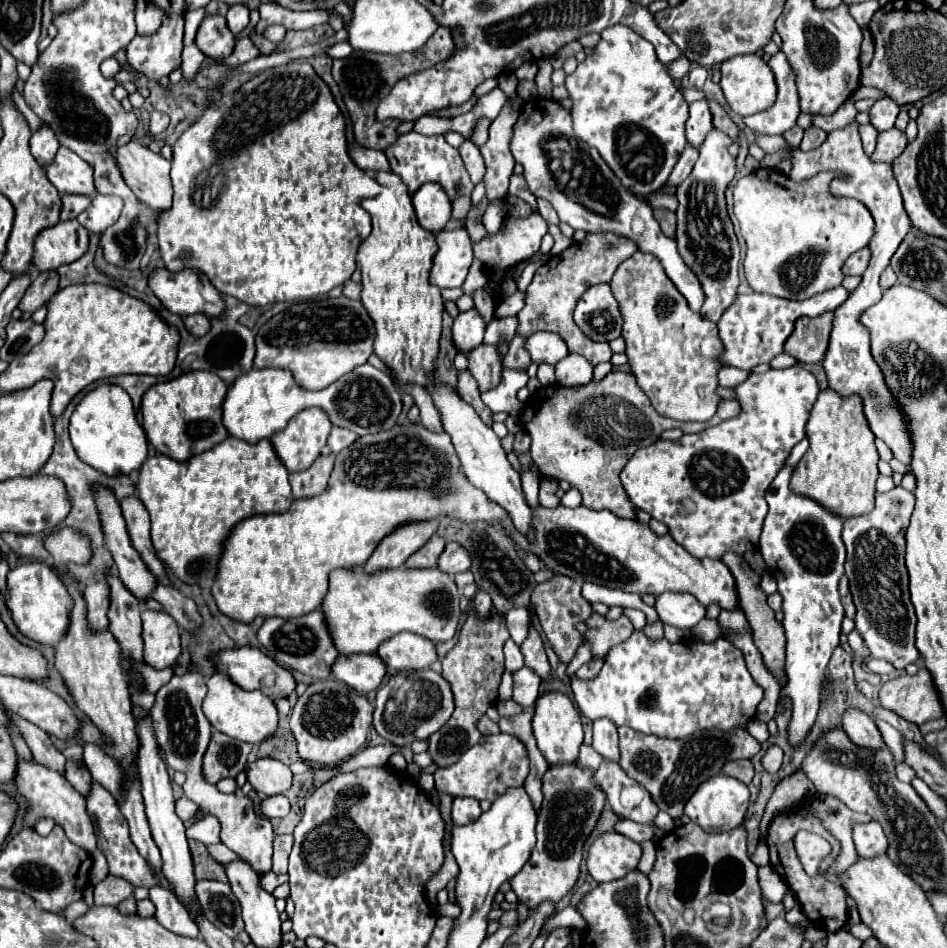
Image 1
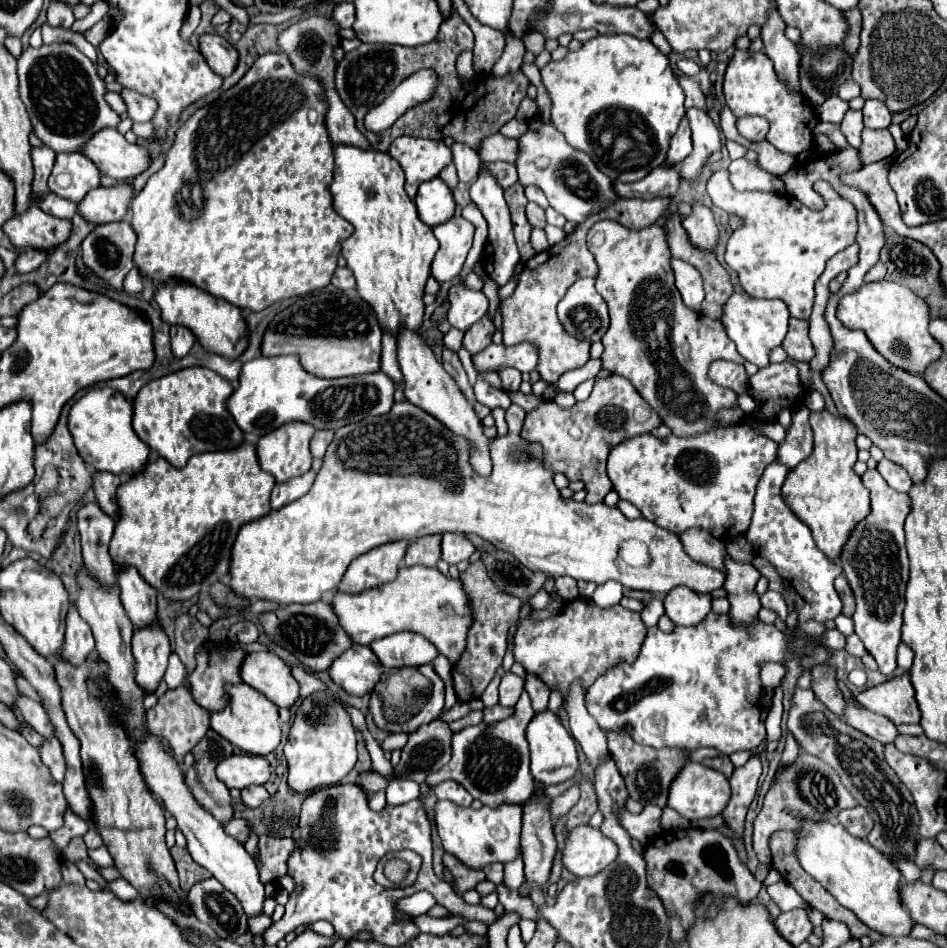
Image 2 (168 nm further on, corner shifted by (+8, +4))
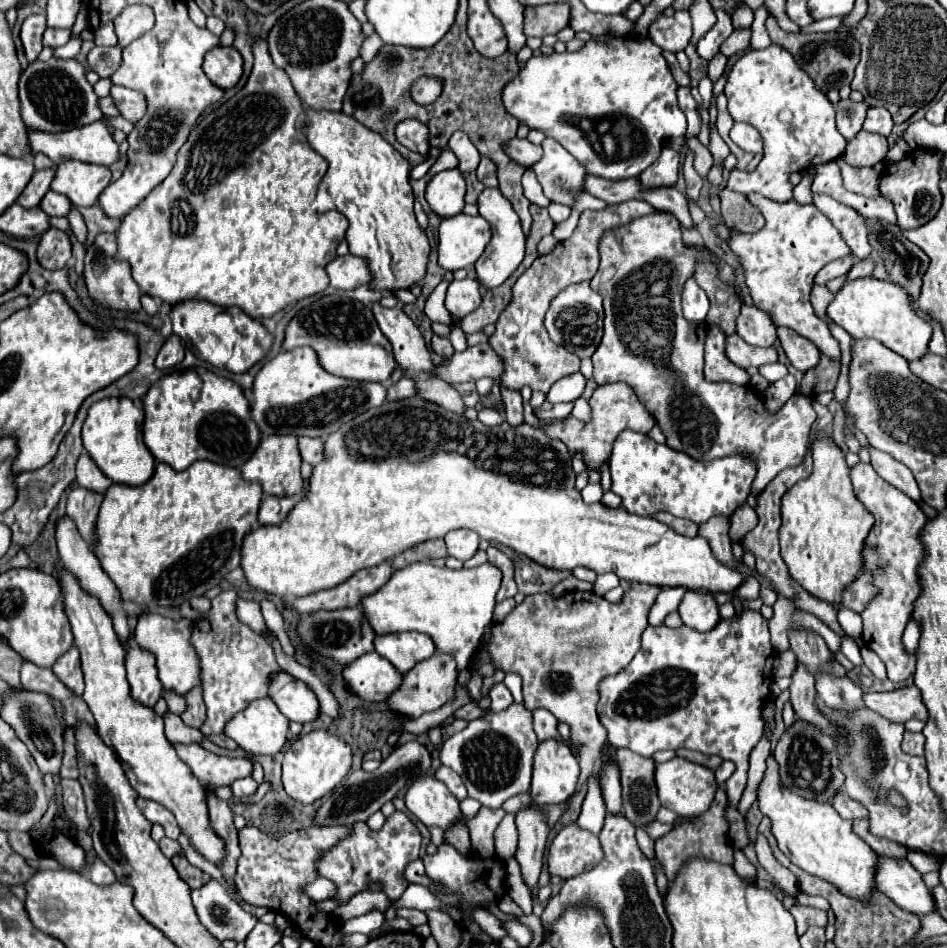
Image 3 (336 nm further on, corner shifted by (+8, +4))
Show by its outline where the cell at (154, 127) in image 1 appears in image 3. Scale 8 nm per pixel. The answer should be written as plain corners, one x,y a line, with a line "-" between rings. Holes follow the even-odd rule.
111,86
111,92
109,96
115,100
117,108
119,108
119,114
129,120
129,122
137,122
139,116
143,116
145,112
145,96
135,90
129,90
129,88
123,88
123,86

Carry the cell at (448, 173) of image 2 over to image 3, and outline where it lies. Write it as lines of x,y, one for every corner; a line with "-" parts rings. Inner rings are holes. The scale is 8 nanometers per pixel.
445,148
445,150
439,154
437,162
429,168
429,176
435,176
435,174
439,174
439,172
443,172
443,170
451,170
451,168
457,168
457,160
455,160
455,154
453,154
449,148

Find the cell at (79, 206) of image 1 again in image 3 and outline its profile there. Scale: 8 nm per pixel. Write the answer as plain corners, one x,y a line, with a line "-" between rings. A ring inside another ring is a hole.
49,190
49,192
43,196
43,200
41,200
39,208
41,208
47,216
67,216
67,214
69,214
71,204
69,204
67,196
63,196
63,194
59,194
59,192

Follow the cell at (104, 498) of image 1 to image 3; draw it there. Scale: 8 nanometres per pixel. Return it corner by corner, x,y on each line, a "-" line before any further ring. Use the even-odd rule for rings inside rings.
143,614
133,634
133,640
137,642
137,646
155,656
155,664
159,670
159,680
163,684
163,690
175,692
179,696
185,696
189,690
201,686
201,664
191,644
191,630
193,630
191,620
175,622
171,618
163,618
157,614

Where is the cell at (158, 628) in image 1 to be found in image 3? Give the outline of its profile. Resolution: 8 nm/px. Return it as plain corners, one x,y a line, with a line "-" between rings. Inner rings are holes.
131,644
131,648
127,650
127,682
131,686
131,696
135,696
135,700
147,704
149,708
155,706
155,702
161,696
155,658
135,644

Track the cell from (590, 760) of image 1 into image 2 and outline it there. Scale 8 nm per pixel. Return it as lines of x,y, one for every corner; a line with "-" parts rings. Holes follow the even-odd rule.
649,804
639,814
631,814
629,810
621,812
619,814
619,824
623,824
623,828
627,828
631,838
637,838
643,844
647,844
661,832
659,818
661,818
661,808

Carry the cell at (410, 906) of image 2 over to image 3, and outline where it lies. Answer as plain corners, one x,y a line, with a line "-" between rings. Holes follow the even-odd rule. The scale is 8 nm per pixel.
359,892
359,894
355,894
347,904
343,904
341,908
337,908
335,914
337,914
341,920
347,920
347,918
353,918
353,916
361,916
361,914
365,914
367,910
373,910
373,908
379,908
381,912
385,912
389,904
391,904
391,900
389,900
385,894

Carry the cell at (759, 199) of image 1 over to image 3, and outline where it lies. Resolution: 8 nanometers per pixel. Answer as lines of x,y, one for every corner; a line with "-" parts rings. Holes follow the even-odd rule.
749,194
747,198
761,210
767,224
757,234
737,234
729,246
745,268
745,282
755,306
759,310
767,310
777,326
791,328
803,338
811,340
831,360
841,360
839,342
831,336
827,324
815,316
813,306
807,300
819,268
831,260
851,256
851,248
847,248
843,236
831,224
831,220
813,204
803,206
795,200
781,204
759,194

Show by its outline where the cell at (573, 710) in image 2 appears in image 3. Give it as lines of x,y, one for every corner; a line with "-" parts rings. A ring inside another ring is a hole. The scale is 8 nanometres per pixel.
605,760
605,764
599,770
603,798
607,804
609,814
621,814
621,782
619,782
619,770
611,760

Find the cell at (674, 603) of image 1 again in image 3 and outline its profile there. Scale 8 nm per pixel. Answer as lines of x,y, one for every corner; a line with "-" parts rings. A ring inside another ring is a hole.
685,592
679,604
679,614
683,624
699,632
713,630
721,620
717,602
709,594
697,594
697,592

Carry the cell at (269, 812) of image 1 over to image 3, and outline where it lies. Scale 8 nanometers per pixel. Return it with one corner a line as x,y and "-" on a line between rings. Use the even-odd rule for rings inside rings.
245,776
245,778
235,780
235,784
231,784
229,788
233,790
233,796
249,796
257,790
257,782
251,776

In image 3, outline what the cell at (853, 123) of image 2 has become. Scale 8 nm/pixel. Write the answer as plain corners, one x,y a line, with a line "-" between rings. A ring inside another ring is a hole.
849,98
837,102
837,128
845,136
845,140
857,136
865,120
865,110
867,110
865,102
853,102

